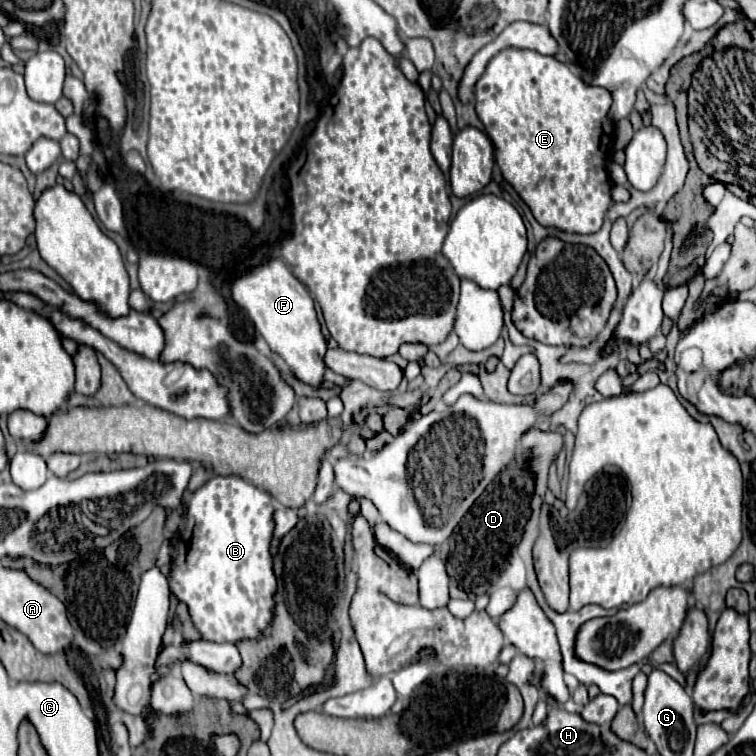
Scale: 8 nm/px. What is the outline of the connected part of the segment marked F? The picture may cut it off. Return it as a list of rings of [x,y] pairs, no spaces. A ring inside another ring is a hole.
[[[271,258],[267,264],[261,264],[261,268],[253,268],[253,272],[247,272],[241,280],[235,280],[233,300],[247,312],[249,320],[267,340],[269,348],[285,360],[297,380],[313,388],[323,386],[327,340],[321,334],[313,298],[279,258]]]

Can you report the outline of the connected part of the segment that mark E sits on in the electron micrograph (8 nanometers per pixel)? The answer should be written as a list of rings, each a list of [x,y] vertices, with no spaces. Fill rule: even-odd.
[[[501,50],[489,60],[475,84],[475,110],[495,144],[495,164],[541,226],[555,226],[573,234],[597,232],[613,202],[613,182],[607,170],[613,150],[613,122],[609,120],[613,98],[609,90],[585,84],[565,64],[555,60],[555,56],[535,54],[535,60],[531,60],[525,52],[529,50]]]

